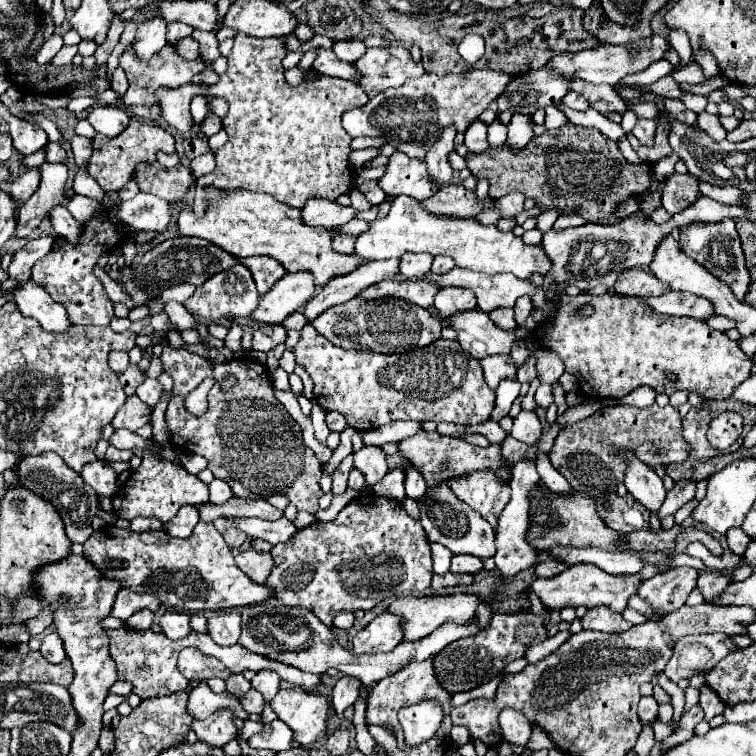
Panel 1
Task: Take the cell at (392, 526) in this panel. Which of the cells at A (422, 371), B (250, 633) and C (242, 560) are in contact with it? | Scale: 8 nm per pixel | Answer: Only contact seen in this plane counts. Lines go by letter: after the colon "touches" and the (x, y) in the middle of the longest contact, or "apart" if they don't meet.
A: apart
B: touches (306, 609)
C: touches (273, 566)

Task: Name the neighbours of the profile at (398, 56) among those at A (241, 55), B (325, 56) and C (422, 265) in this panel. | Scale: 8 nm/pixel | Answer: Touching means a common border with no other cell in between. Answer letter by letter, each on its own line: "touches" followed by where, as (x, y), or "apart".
A: touches (364, 90)
B: touches (357, 72)
C: apart

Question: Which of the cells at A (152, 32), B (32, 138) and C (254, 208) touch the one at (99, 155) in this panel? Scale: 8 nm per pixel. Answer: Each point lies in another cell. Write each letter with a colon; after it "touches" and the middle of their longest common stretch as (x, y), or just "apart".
A: apart
B: apart
C: apart

